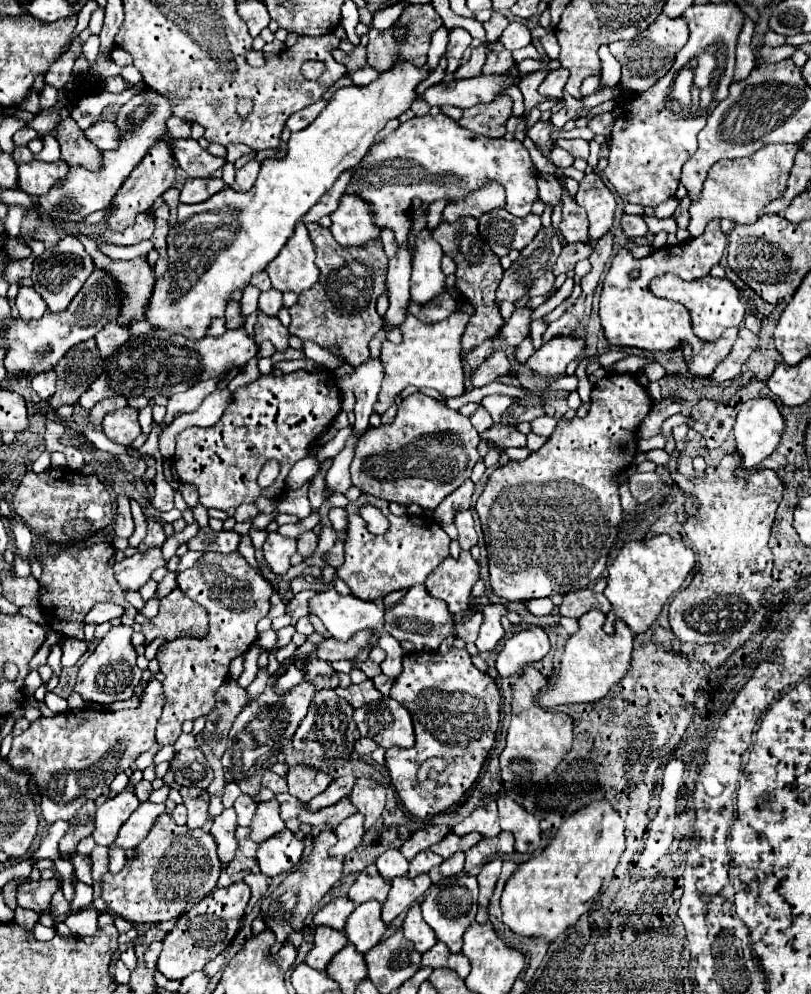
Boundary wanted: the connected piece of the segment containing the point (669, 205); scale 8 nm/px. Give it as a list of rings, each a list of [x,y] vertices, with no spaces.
[[[677,198],[675,200],[665,200],[657,208],[653,208],[653,216],[655,218],[671,218],[675,208],[677,208]]]

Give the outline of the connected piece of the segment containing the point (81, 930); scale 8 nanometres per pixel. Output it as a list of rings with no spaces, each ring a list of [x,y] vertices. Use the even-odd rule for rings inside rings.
[[[87,908],[71,912],[65,918],[65,924],[73,936],[93,936],[97,932],[97,922],[87,922]]]

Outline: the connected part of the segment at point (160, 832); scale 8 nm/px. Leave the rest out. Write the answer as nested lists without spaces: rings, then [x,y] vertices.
[[[161,814],[157,818],[157,824],[137,844],[135,854],[127,858],[123,870],[117,874],[105,872],[101,876],[101,888],[103,888],[101,896],[107,902],[109,910],[113,910],[117,916],[129,922],[157,924],[157,922],[179,918],[185,910],[189,910],[195,902],[199,902],[205,894],[209,894],[215,888],[219,872],[221,872],[221,864],[217,858],[217,844],[213,836],[203,830],[189,830],[187,826],[177,826],[169,814]]]

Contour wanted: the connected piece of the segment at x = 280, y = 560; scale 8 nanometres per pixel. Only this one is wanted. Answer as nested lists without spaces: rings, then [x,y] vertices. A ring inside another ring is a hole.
[[[267,532],[263,544],[263,558],[273,574],[285,574],[289,570],[289,558],[297,550],[293,538],[283,538],[279,532]]]

